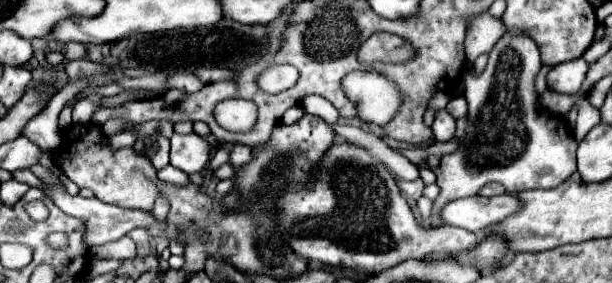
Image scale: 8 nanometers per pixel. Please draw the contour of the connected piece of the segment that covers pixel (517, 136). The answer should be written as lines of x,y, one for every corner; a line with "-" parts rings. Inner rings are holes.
503,35
481,75
463,75
465,99
469,103
467,135
455,153
443,155
435,169
439,197
433,201
431,227
445,225
441,209
449,201
473,197
487,183
503,183
509,193
527,189
553,189
577,171
577,141
565,117
551,115
539,103
535,75
541,69
539,49
527,35

